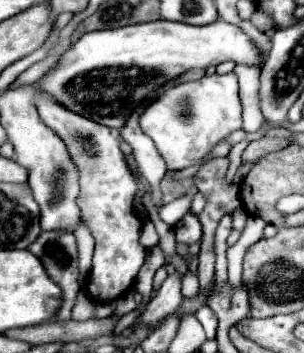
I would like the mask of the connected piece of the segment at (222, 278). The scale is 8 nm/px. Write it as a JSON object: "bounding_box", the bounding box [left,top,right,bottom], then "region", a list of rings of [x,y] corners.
{"bounding_box":[212,215,232,293],"region":[[[224,215],[220,219],[220,225],[216,229],[216,277],[214,277],[214,285],[212,285],[212,293],[216,293],[216,289],[220,289],[220,285],[226,283],[226,237],[232,231],[232,215]]]}

